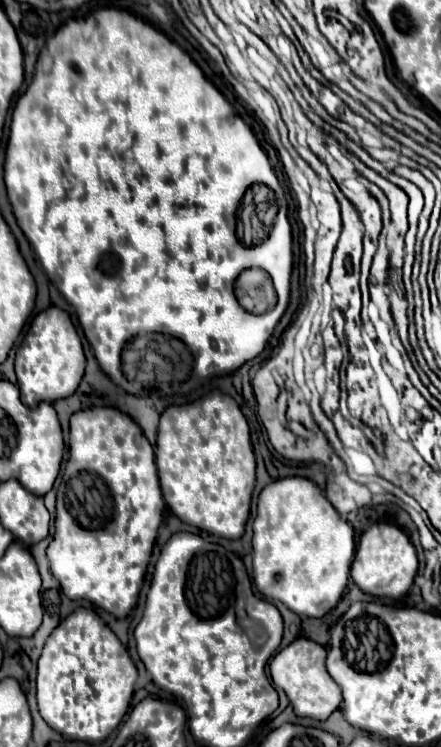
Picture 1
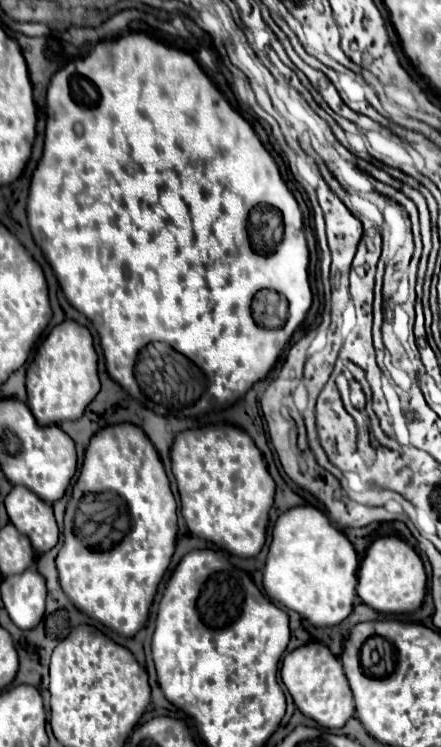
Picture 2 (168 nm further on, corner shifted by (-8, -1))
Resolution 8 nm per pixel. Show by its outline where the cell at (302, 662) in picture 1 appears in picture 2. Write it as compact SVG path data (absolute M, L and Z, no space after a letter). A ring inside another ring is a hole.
M310 642L292 650L282 662L280 676L286 690L294 698L294 704L298 706L298 710L304 716L316 720L320 726L330 730L342 728L350 718L356 716L354 698L352 698L348 680L344 676L342 664L324 644Z

